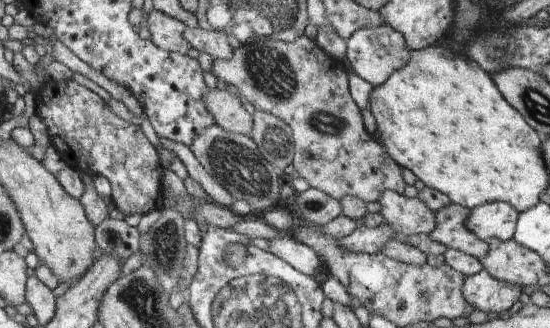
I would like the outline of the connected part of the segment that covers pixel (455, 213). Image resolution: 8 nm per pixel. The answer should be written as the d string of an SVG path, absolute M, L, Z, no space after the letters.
M454 203L445 206L435 214L437 226L430 233L431 240L443 244L479 260L487 256L489 244L477 239L467 228L466 221L471 209Z

